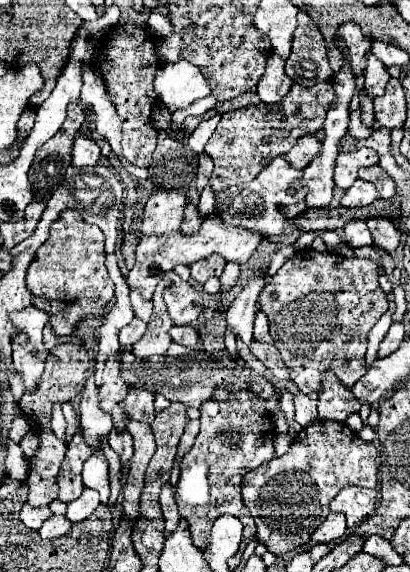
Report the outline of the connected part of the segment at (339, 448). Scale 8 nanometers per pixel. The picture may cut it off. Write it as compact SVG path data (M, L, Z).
M316 421L296 435L288 453L244 475L242 501L256 521L258 539L270 553L280 555L310 541L312 531L328 517L328 505L342 487L376 487L376 473L374 443L362 441L344 423Z

